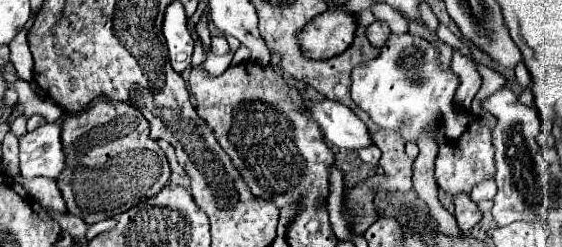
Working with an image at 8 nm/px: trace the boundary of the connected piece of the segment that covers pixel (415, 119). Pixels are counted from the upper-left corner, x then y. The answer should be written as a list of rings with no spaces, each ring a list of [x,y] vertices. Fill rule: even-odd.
[[[412,33],[404,35],[390,35],[390,39],[380,49],[380,55],[372,61],[364,61],[352,69],[352,101],[370,115],[370,119],[384,127],[398,131],[404,141],[418,141],[418,137],[426,135],[438,143],[436,155],[436,179],[440,189],[448,191],[450,195],[470,193],[474,185],[486,181],[486,177],[494,177],[494,145],[492,145],[492,129],[478,125],[476,117],[470,111],[462,111],[454,105],[454,95],[460,85],[460,77],[448,67],[440,67],[440,49],[428,43],[422,37]]]

